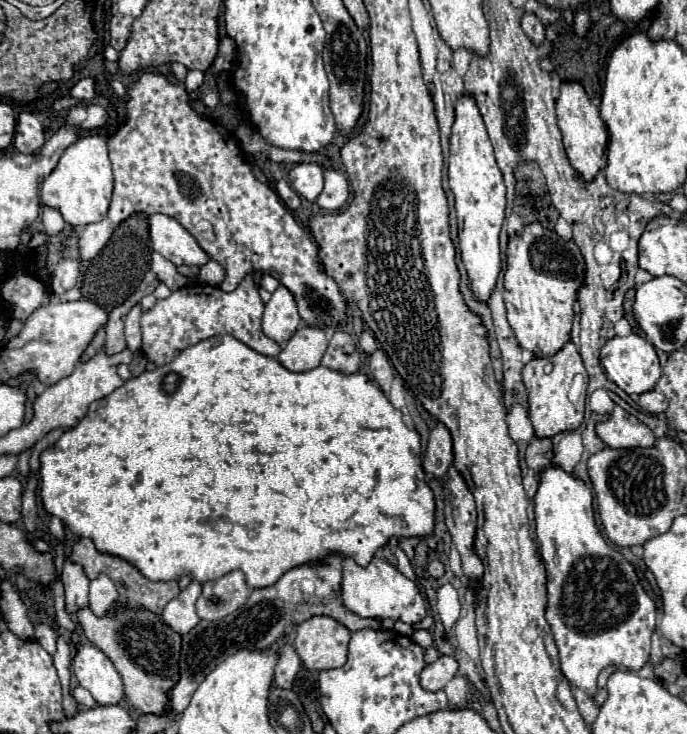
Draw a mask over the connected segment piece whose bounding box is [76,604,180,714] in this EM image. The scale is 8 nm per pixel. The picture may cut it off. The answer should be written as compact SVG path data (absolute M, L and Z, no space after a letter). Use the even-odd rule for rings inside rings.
M120 604L122 614L116 618L96 618L90 608L80 610L78 624L84 636L96 644L116 666L124 680L126 702L144 714L160 714L168 708L168 690L178 682L180 634L170 630L160 616L146 610L128 610Z

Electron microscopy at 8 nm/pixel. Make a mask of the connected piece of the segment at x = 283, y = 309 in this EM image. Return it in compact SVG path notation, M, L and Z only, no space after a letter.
M278 286L270 302L266 304L262 316L262 332L276 344L284 344L292 338L298 324L300 324L300 316L294 296L284 286Z

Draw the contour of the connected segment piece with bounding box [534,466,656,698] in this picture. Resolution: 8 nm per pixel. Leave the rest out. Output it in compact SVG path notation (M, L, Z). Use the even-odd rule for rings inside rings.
M558 466L544 470L534 498L534 524L536 540L540 544L542 560L548 574L546 620L560 650L562 672L572 686L584 690L592 698L596 696L596 678L606 666L618 666L638 672L648 662L650 636L656 628L656 604L640 586L632 564L626 562L624 556L608 546L602 538L594 520L592 492L576 476L566 474Z

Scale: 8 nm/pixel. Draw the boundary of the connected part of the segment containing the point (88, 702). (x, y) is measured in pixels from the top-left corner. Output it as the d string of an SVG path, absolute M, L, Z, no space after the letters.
M76 686L74 688L74 698L82 704L82 706L86 706L86 708L94 708L96 706L96 700L90 696L90 692L88 690L84 690L82 686Z

